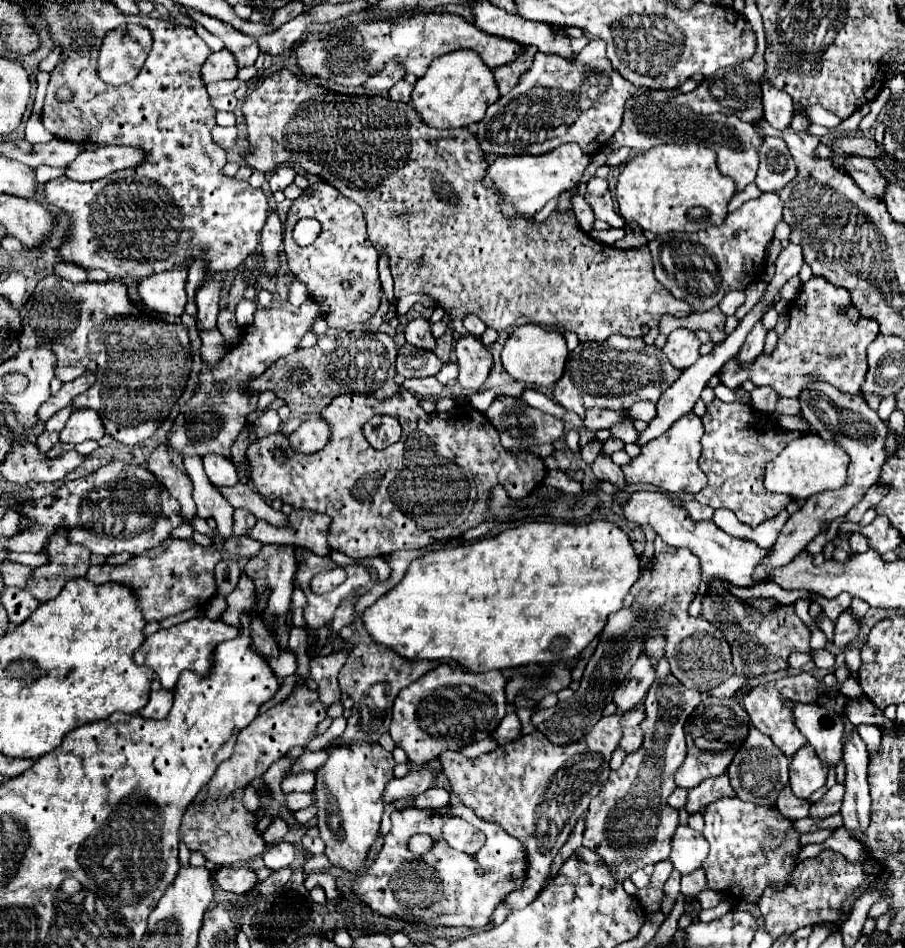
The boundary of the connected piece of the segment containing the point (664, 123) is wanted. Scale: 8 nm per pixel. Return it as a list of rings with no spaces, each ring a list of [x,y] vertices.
[[[693,79],[685,81],[683,85],[675,89],[649,89],[639,97],[627,99],[625,111],[623,111],[623,123],[615,131],[611,139],[611,147],[619,149],[623,145],[637,149],[637,151],[647,151],[651,147],[663,145],[663,143],[697,143],[697,145],[707,145],[717,153],[717,167],[723,175],[731,177],[735,181],[737,191],[747,187],[749,183],[755,181],[757,165],[759,165],[759,147],[763,137],[757,133],[755,125],[739,121],[737,117],[729,115],[699,115],[691,113],[687,105],[671,105],[669,97],[677,97],[679,93],[689,93],[693,91],[693,85],[697,85]]]

